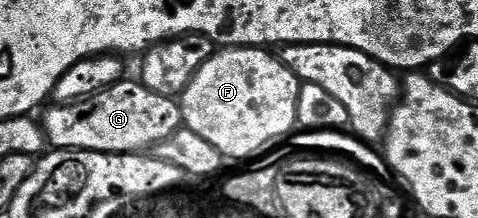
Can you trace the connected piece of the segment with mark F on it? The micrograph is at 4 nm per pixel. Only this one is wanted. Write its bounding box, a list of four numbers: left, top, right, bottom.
[180,47,300,160]

